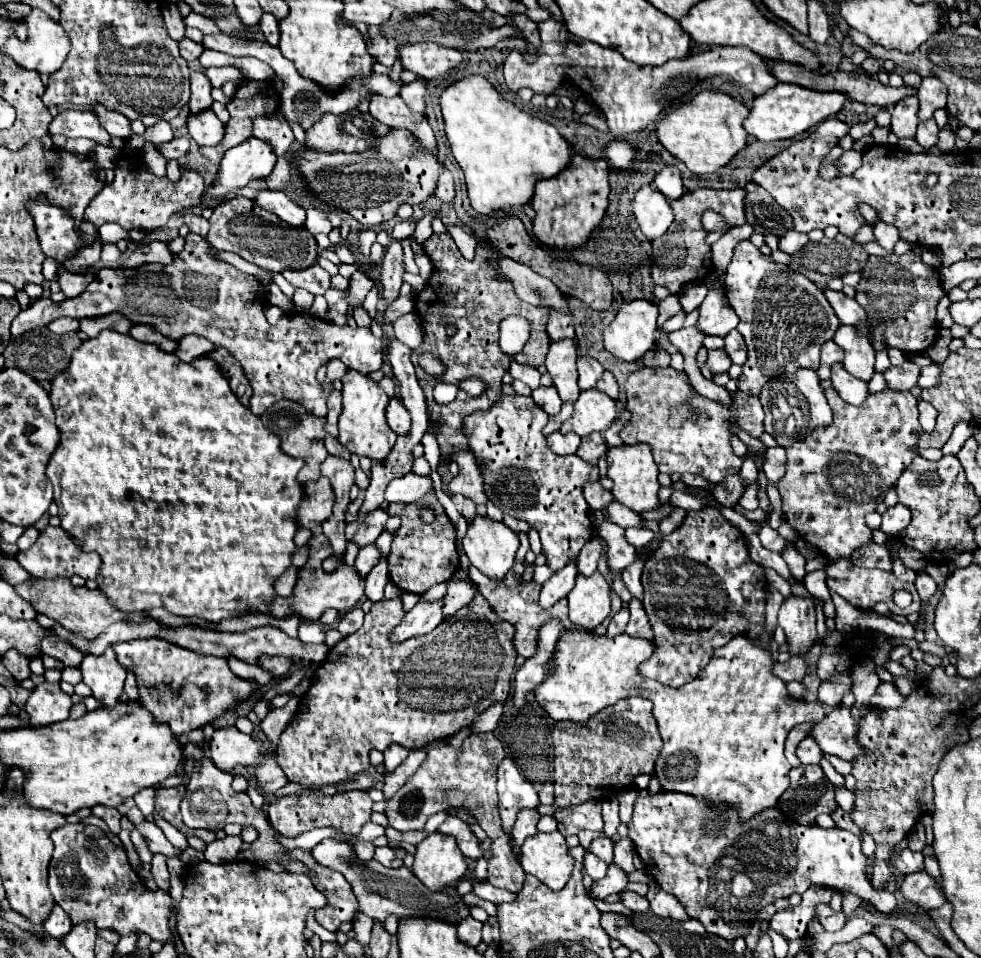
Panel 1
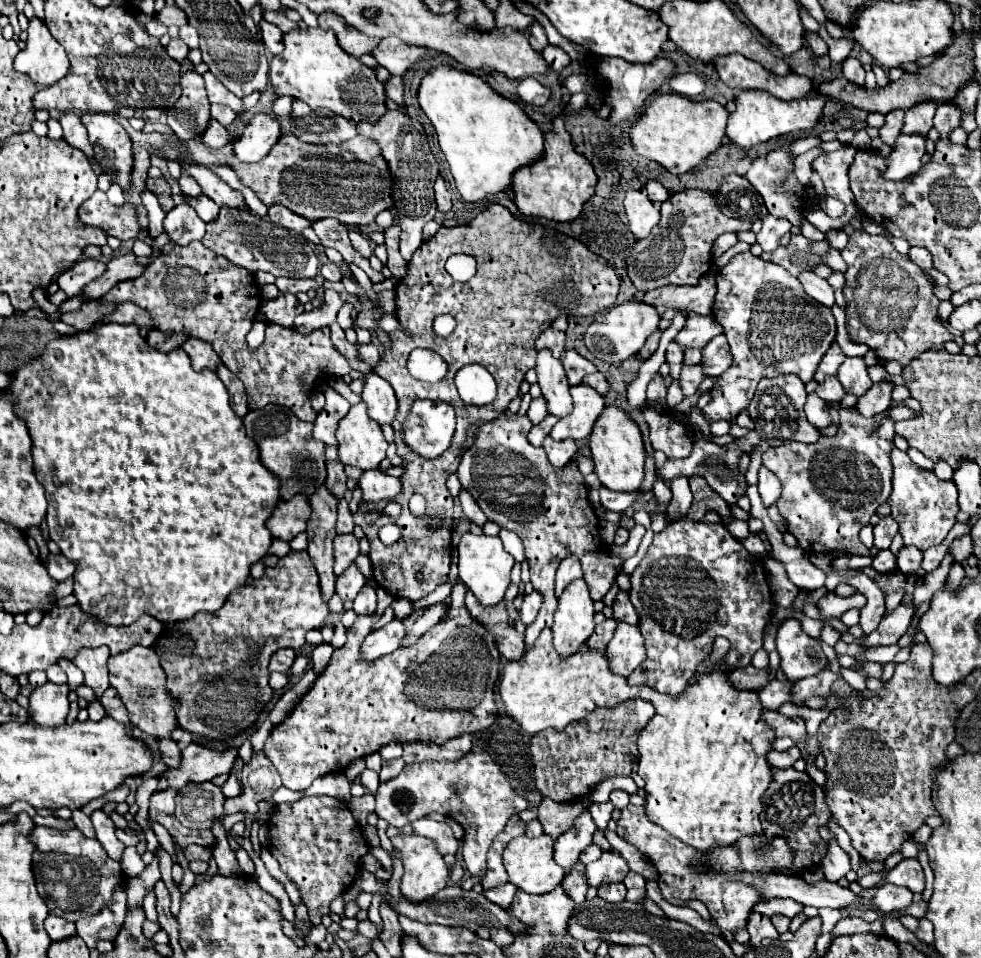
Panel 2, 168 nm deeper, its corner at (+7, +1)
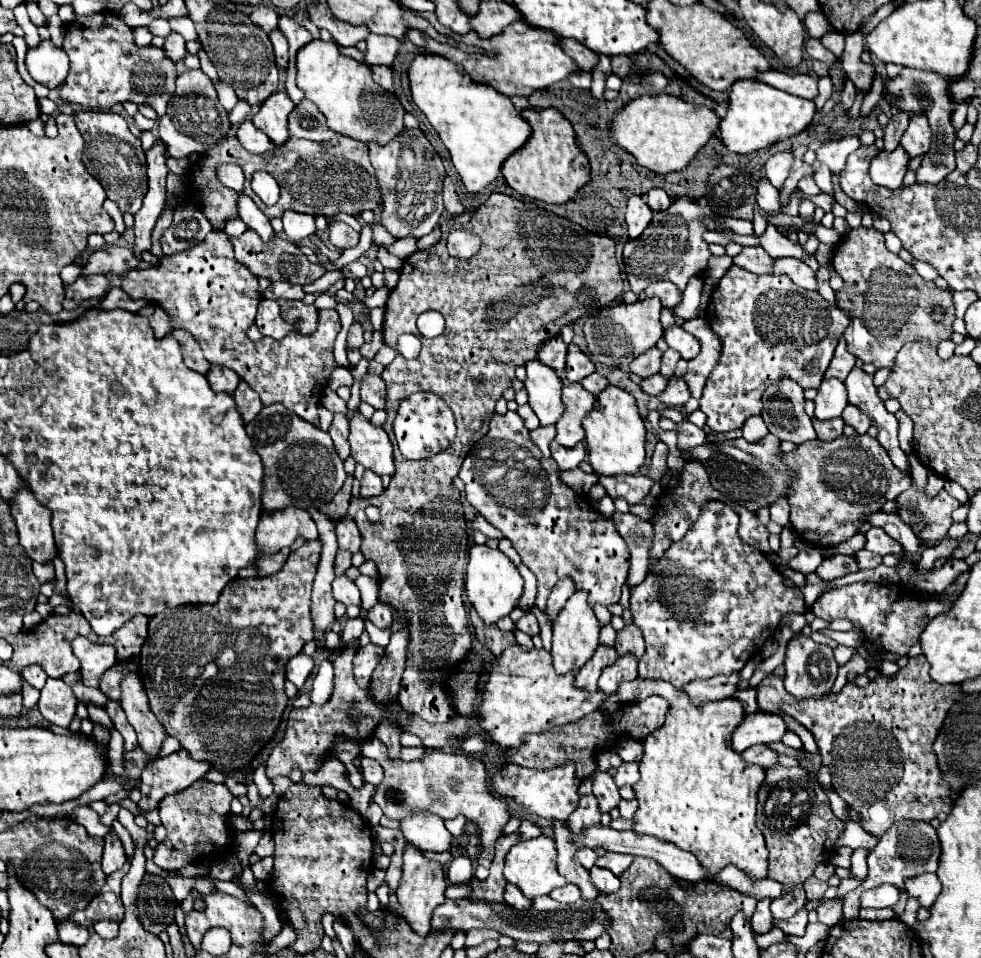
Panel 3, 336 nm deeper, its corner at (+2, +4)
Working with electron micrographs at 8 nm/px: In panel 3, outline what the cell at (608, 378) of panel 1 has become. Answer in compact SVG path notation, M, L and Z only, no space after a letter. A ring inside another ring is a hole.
M591 373L589 377L585 377L585 379L581 381L581 385L583 385L583 387L587 387L591 393L599 395L599 393L609 385L609 381L607 381L601 373Z

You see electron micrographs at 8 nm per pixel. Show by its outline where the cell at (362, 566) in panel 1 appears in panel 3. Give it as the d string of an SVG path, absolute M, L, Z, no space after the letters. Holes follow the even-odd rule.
M347 575L335 577L333 581L333 597L343 605L361 605L361 593L355 581Z

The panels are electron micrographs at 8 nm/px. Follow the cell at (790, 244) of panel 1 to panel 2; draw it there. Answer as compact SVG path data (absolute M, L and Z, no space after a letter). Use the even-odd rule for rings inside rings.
M764 216L762 218L762 228L756 232L756 242L764 252L774 252L778 248L780 236L790 232L792 224L786 218L774 218L774 216Z

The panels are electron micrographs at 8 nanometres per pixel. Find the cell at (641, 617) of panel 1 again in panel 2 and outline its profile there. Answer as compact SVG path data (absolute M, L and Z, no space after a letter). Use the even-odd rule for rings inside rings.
M620 622L614 638L608 644L606 656L608 656L610 672L616 672L618 676L628 678L632 674L632 670L636 670L646 656L644 638L642 638L638 626Z

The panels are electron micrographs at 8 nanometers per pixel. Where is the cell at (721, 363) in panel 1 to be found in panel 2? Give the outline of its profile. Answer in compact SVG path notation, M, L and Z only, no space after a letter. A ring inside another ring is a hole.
M700 364L698 366L684 366L682 372L680 372L680 378L678 378L682 394L684 396L692 396L702 380L704 380L704 374L702 374L702 366Z

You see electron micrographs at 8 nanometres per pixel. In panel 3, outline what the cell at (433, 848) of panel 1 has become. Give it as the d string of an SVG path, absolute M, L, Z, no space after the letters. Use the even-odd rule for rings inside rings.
M407 843L403 851L403 879L397 889L397 899L403 907L403 917L407 919L411 929L415 929L415 933L427 935L431 931L431 913L437 905L445 901L445 889L447 889L447 877L443 865L433 859L427 859L419 847Z

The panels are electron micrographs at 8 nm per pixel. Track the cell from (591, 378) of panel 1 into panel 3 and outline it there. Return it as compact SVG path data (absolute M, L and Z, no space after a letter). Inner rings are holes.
M569 345L569 353L567 353L567 365L565 365L565 379L571 383L579 383L583 381L587 375L591 375L595 371L593 361L575 345Z

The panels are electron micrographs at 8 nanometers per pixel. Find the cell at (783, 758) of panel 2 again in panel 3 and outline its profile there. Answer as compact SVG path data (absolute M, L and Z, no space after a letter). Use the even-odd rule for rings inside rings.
M753 745L751 749L743 751L743 759L751 761L751 763L757 763L757 765L761 765L765 769L765 767L777 765L779 753L773 751L771 747L767 747L767 745Z

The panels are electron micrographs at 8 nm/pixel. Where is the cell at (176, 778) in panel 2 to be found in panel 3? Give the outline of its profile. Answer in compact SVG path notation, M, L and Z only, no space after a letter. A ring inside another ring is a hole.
M185 749L151 761L141 773L139 791L143 797L137 803L139 809L155 809L165 795L187 789L197 779L203 779L211 767L207 761L195 761Z

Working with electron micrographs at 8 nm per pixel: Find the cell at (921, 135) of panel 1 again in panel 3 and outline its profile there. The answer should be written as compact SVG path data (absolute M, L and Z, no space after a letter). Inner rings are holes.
M901 145L895 151L881 151L871 161L869 175L877 185L897 189L903 183L903 177L905 177L907 167L909 167L909 159L911 157L907 155L905 149L901 149Z

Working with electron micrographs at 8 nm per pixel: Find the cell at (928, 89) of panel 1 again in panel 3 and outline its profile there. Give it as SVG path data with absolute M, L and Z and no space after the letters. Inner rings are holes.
M923 113L921 115L913 115L911 121L909 121L907 131L901 137L903 149L907 149L907 153L911 157L917 157L917 155L923 155L923 153L929 151L931 141L933 141L933 131L929 127L927 117Z

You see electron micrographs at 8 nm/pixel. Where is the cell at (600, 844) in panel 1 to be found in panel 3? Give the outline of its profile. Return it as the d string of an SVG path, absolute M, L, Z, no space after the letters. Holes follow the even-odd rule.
M581 847L579 853L575 855L575 861L579 861L585 869L591 869L597 859L599 859L599 855L593 849L587 849L587 847Z

